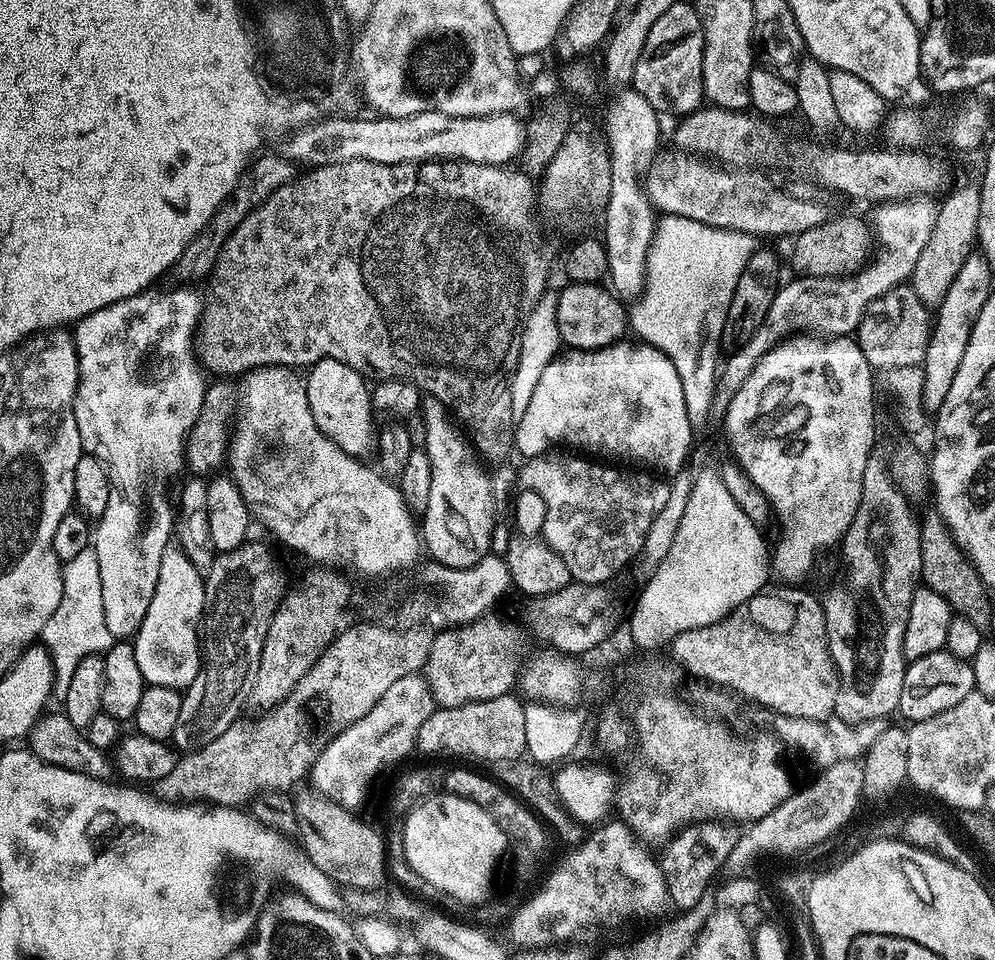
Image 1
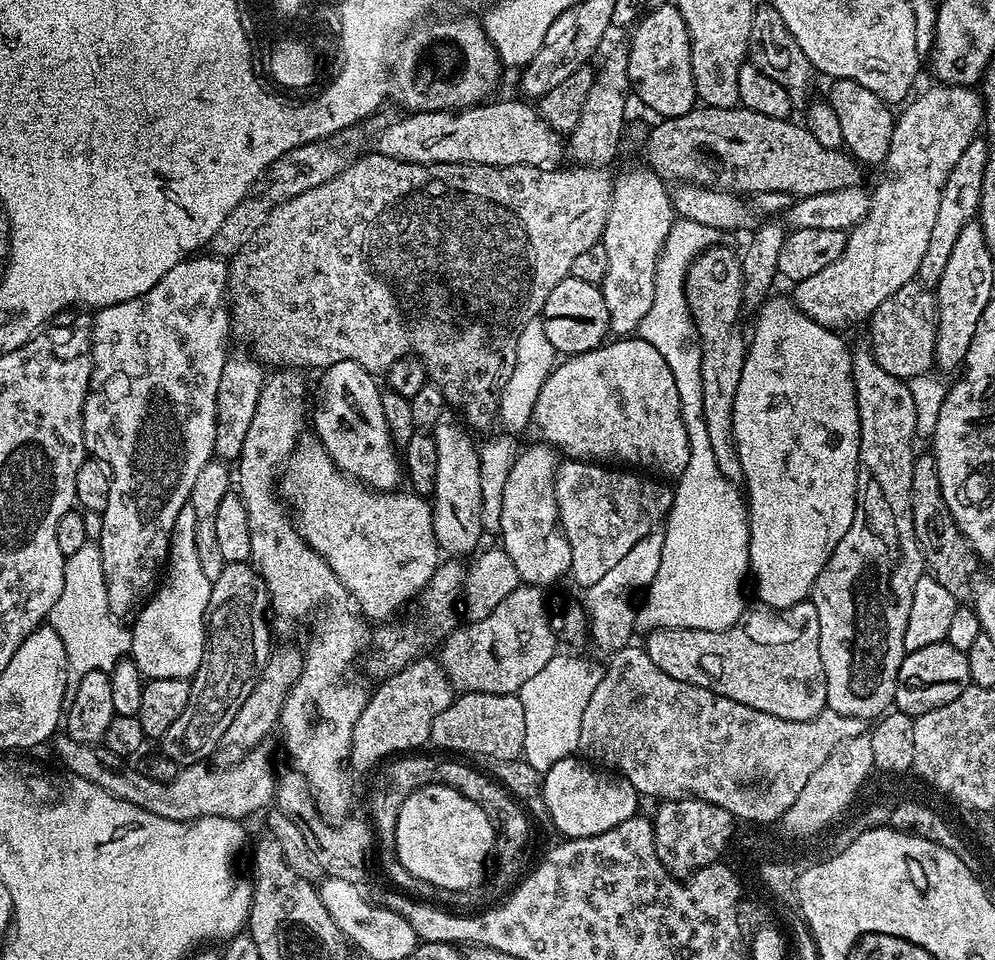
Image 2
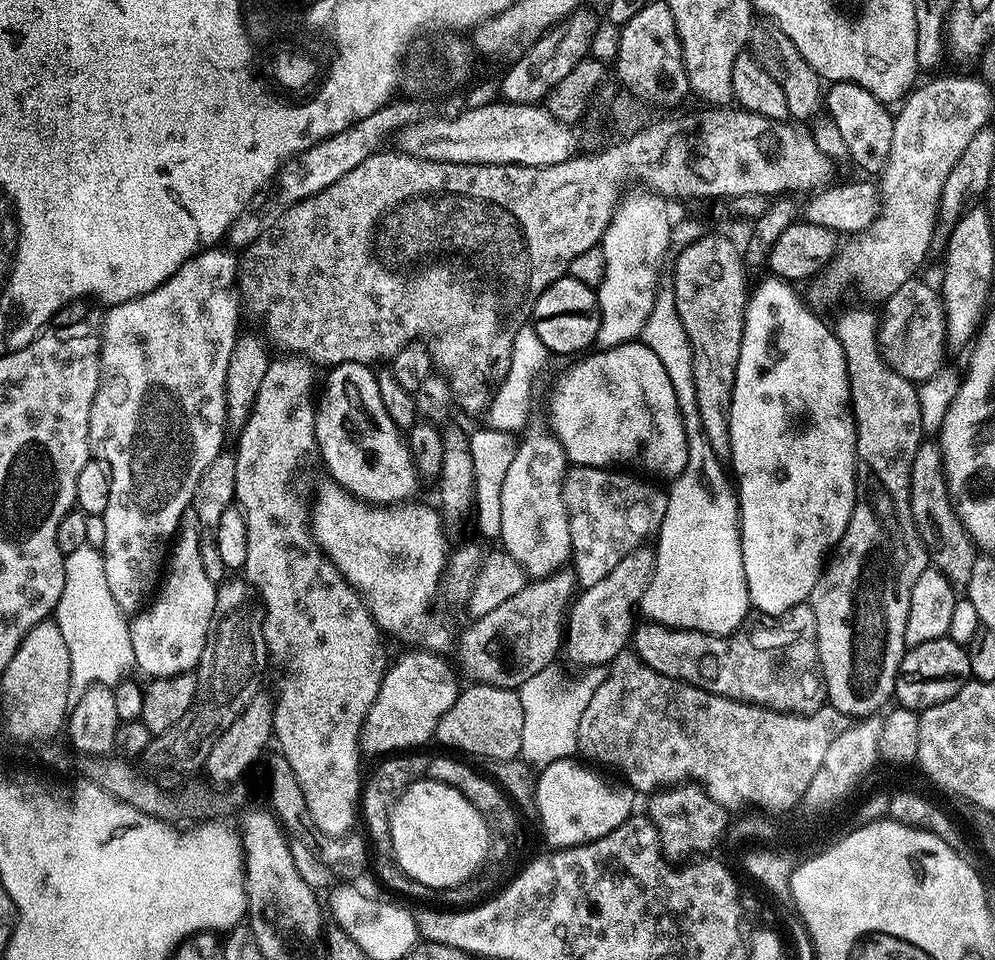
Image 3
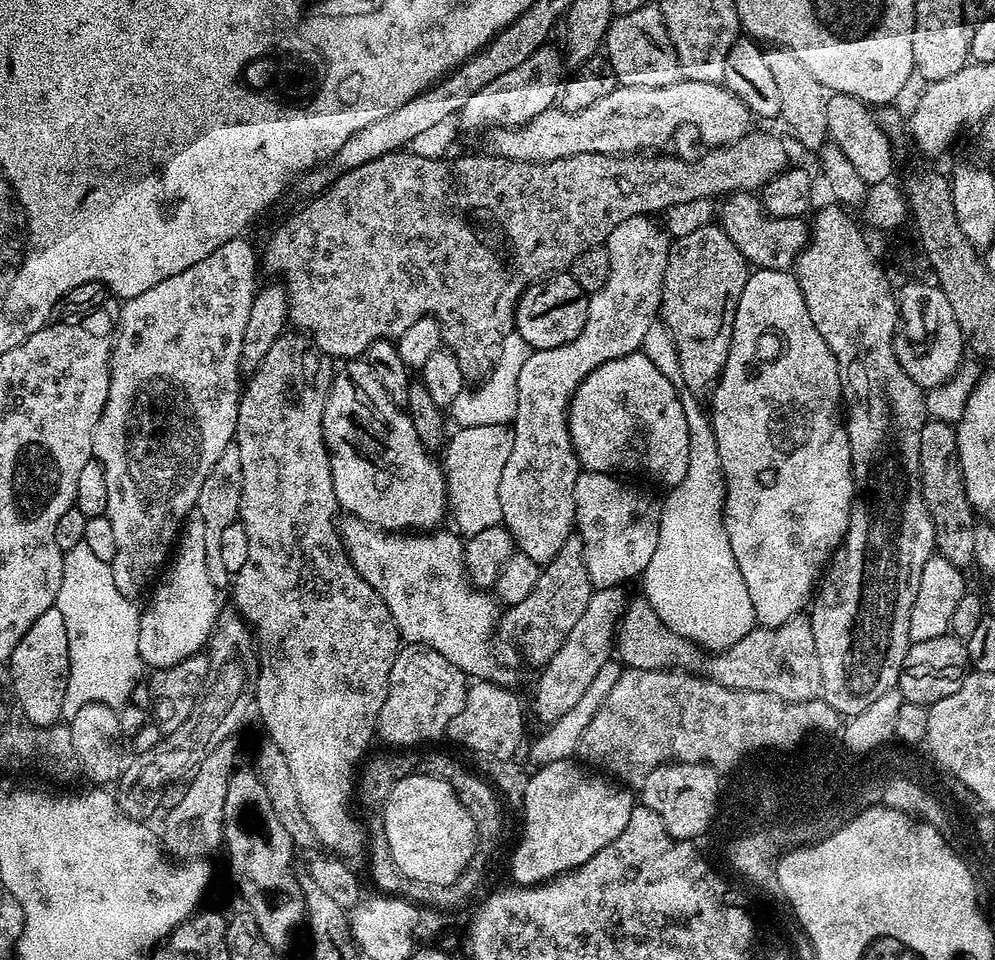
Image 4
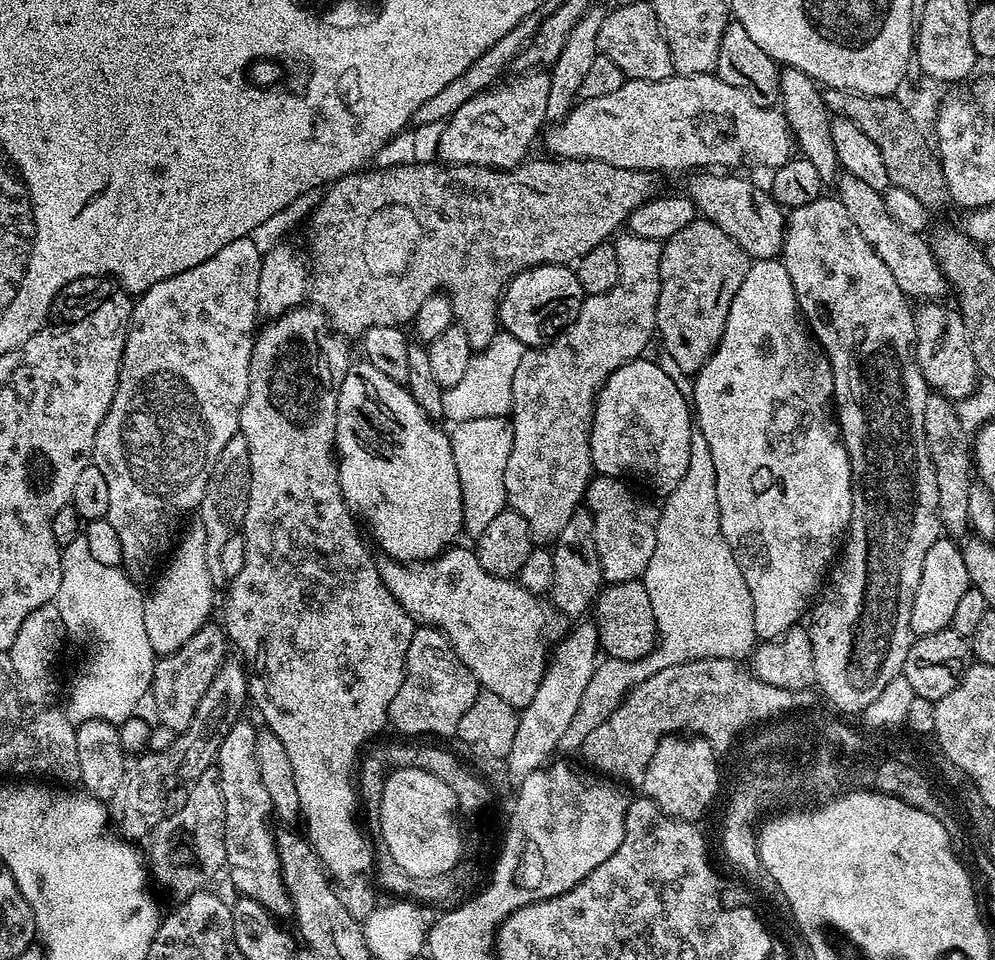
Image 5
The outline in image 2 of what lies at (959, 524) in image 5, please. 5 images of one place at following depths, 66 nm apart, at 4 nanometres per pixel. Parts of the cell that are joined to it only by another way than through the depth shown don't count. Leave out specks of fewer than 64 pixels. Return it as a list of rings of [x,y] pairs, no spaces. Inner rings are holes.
[[[917,455],[912,461],[912,521],[918,546],[924,555],[924,567],[958,602],[972,595],[972,582],[978,575],[978,557],[968,539],[958,530],[946,498],[942,498],[942,482],[938,482],[938,462],[935,455]]]

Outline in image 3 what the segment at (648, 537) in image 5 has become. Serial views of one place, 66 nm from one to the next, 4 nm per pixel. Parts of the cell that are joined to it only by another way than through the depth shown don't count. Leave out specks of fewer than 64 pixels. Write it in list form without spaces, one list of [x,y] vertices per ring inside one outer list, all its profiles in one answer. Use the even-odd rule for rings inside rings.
[[[569,467],[564,478],[564,501],[570,522],[570,562],[581,589],[602,582],[602,578],[606,578],[606,574],[626,558],[626,554],[641,547],[647,536],[652,538],[659,533],[668,497],[655,488],[655,483],[639,478],[644,479],[612,468]]]

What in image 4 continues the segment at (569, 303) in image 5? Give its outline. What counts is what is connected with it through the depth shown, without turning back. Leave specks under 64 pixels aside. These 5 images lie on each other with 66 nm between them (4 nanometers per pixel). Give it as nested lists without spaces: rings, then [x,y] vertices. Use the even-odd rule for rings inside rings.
[[[557,274],[541,280],[538,284],[532,284],[520,296],[516,304],[515,331],[526,338],[529,349],[553,348],[562,346],[574,338],[586,326],[588,317],[589,293],[574,282],[571,274]]]

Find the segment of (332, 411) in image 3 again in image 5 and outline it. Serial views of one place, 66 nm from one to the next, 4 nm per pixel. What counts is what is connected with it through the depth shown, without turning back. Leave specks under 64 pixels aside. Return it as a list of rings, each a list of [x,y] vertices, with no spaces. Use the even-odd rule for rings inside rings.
[[[367,362],[359,363],[348,365],[336,411],[334,451],[338,457],[344,501],[362,521],[363,527],[372,531],[387,559],[405,566],[434,560],[441,552],[453,547],[457,543],[456,535],[459,537],[464,531],[458,466],[454,466],[449,433],[445,429],[443,432],[439,428],[441,425],[431,420],[414,398],[410,398],[405,385],[390,382],[386,374],[374,370]]]

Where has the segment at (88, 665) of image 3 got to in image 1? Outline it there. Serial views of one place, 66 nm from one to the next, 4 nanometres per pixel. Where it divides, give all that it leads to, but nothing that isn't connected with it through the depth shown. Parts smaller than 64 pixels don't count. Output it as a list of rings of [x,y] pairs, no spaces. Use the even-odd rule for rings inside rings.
[[[95,547],[81,550],[75,558],[63,561],[62,567],[62,602],[58,610],[50,614],[42,633],[42,643],[52,655],[56,667],[56,684],[52,695],[63,702],[66,690],[70,690],[70,678],[74,670],[87,656],[100,656],[108,651],[114,643],[110,630],[106,630],[106,614],[102,610],[102,574],[98,574],[98,554]]]

